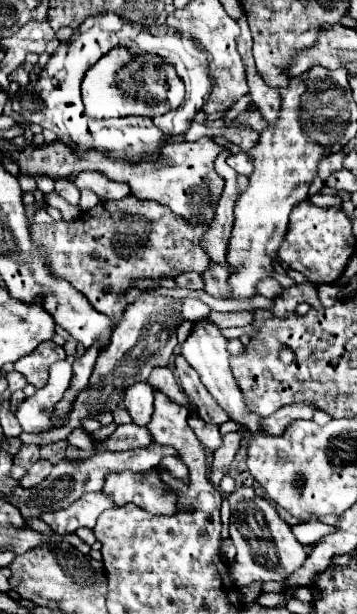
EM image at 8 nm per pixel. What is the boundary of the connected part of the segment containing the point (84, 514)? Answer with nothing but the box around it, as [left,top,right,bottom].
[42,493,114,533]

